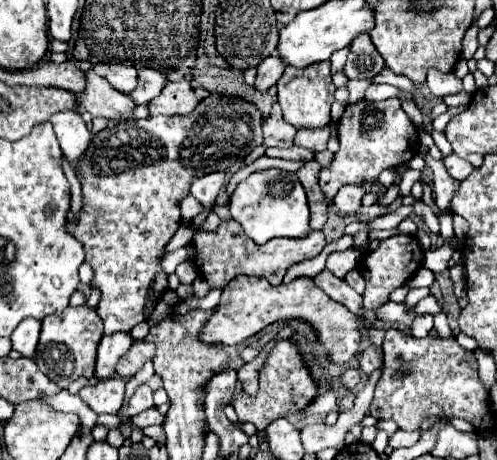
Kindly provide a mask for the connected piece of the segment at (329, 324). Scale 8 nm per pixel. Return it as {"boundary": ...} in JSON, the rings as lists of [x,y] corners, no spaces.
{"boundary":[[[257,276],[233,278],[225,286],[217,310],[211,314],[207,324],[201,328],[199,340],[203,344],[237,346],[243,340],[261,332],[265,326],[279,322],[279,320],[291,320],[291,318],[303,318],[317,330],[319,340],[331,352],[331,360],[335,364],[345,364],[359,352],[359,344],[363,338],[359,332],[361,320],[357,322],[357,318],[345,306],[333,302],[307,276],[297,278],[289,284],[281,284],[281,288],[273,288],[265,278],[257,278]]]}

